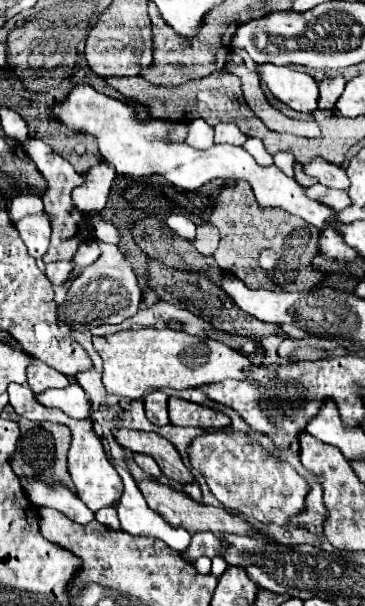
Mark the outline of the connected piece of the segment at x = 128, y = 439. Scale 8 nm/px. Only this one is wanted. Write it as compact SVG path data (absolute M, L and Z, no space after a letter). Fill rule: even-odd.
M114 430L118 444L130 448L132 452L150 454L156 464L160 466L162 474L176 484L190 484L194 482L194 474L184 466L180 452L174 444L154 432L134 432L134 430Z

